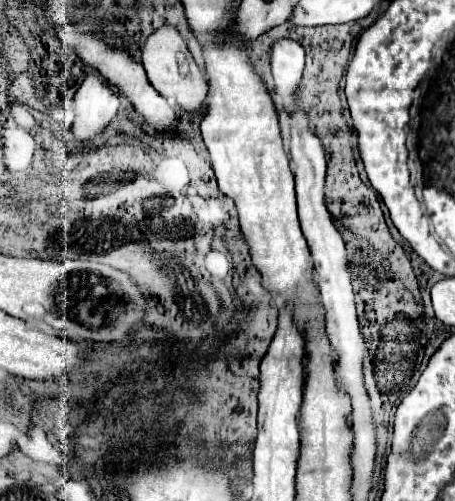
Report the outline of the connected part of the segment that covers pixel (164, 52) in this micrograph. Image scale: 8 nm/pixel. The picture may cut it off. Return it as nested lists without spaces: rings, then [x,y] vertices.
[[[165,24],[147,38],[147,42],[143,46],[143,68],[147,72],[151,86],[161,96],[175,98],[181,108],[191,112],[203,104],[203,100],[207,96],[207,80],[205,80],[203,72],[199,70],[199,66],[195,64],[181,32],[175,26]]]

